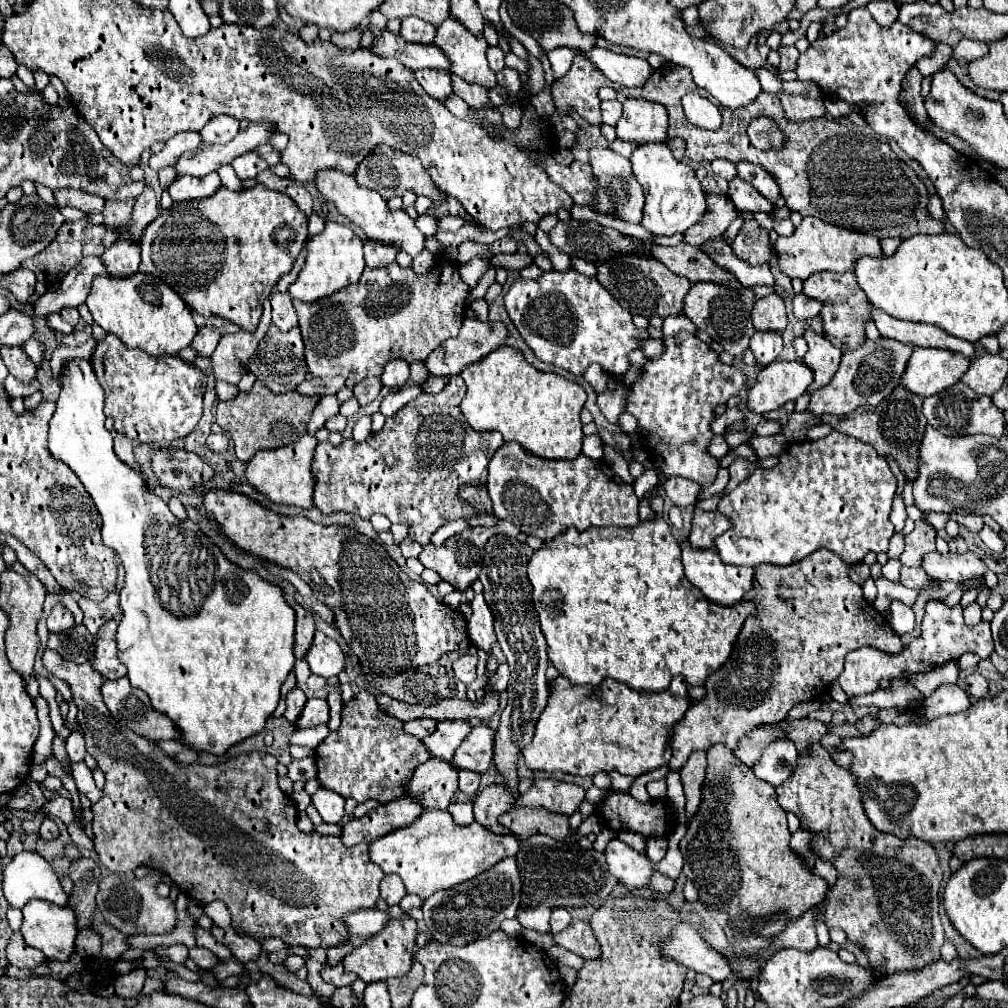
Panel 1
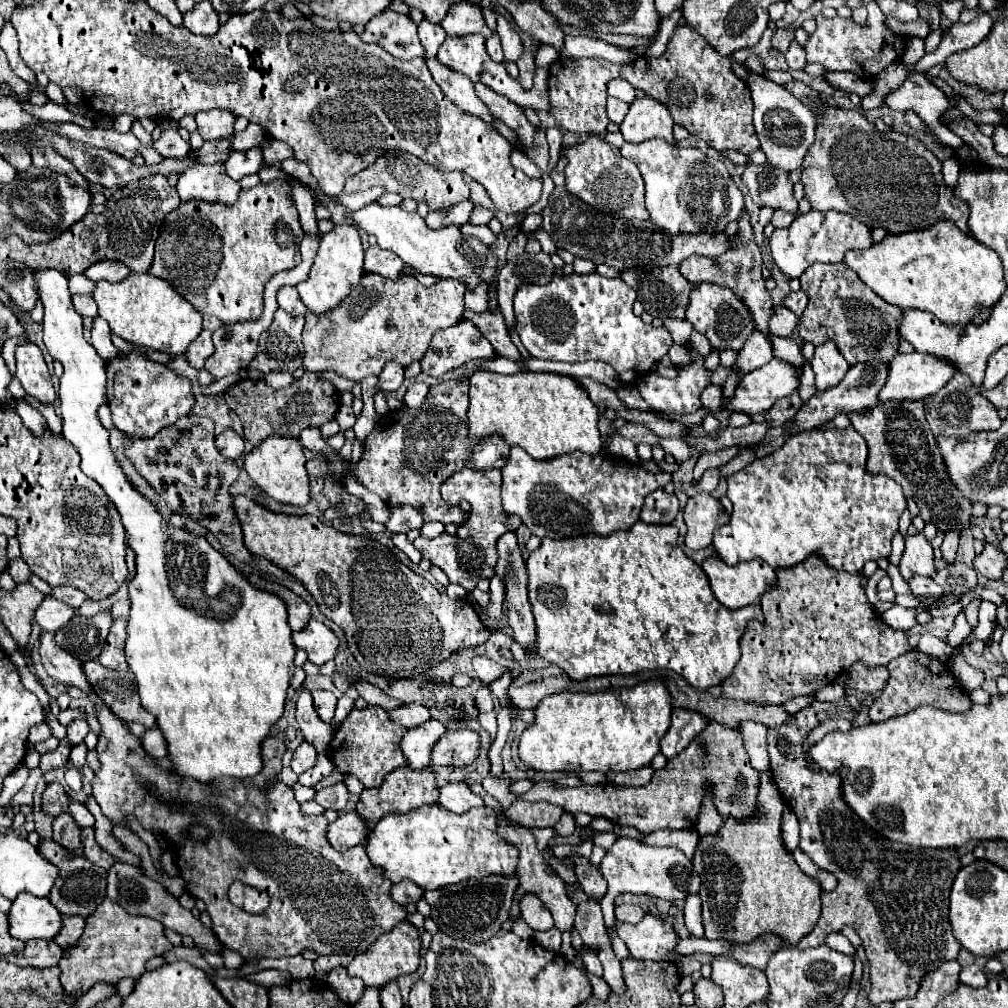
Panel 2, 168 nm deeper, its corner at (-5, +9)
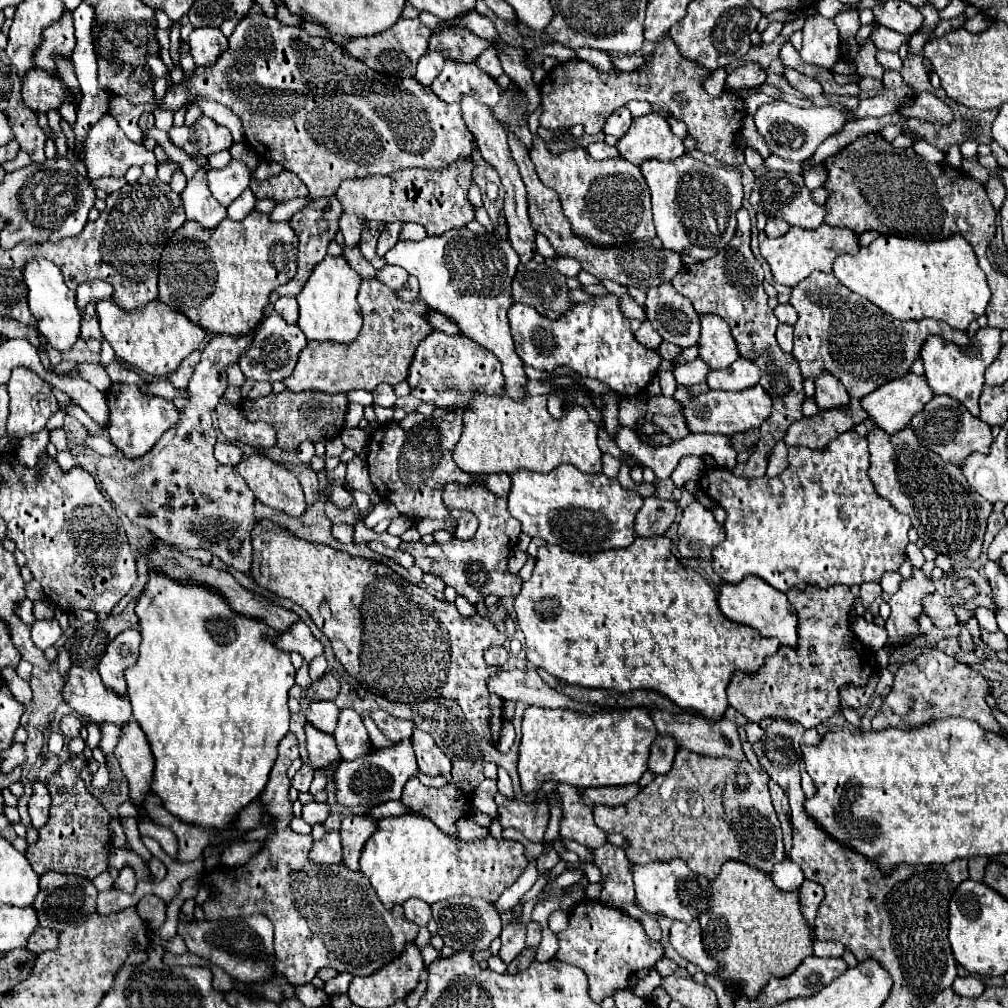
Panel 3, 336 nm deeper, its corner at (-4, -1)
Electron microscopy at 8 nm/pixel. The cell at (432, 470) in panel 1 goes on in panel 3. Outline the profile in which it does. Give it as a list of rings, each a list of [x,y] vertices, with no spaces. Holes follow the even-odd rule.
[[[459,412],[445,414],[439,420],[427,420],[421,426],[411,428],[409,432],[403,432],[403,434],[397,434],[393,430],[393,422],[381,424],[369,438],[369,470],[371,470],[371,480],[373,480],[383,502],[395,504],[397,510],[411,520],[455,516],[457,518],[457,532],[459,532],[457,538],[469,540],[477,532],[475,514],[467,512],[467,510],[453,510],[453,514],[451,514],[451,510],[443,504],[445,484],[447,482],[469,484],[471,480],[485,478],[483,486],[487,490],[491,490],[493,494],[497,494],[501,498],[507,498],[509,488],[511,488],[511,476],[505,476],[505,474],[469,476],[467,472],[461,472],[457,468],[457,464],[453,464],[453,458],[451,458],[453,444],[461,436],[461,428],[463,428],[463,422],[461,422]],[[397,438],[403,438],[403,442]],[[393,440],[397,444],[393,444]]]

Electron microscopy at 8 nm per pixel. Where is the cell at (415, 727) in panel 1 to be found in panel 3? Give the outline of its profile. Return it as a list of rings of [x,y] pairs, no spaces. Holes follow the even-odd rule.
[[[373,710],[369,716],[375,720],[377,728],[379,728],[389,740],[393,740],[393,742],[407,740],[407,738],[409,738],[409,732],[411,732],[413,726],[415,726],[413,722],[395,718],[395,716],[391,716],[391,714],[385,714],[383,710]]]

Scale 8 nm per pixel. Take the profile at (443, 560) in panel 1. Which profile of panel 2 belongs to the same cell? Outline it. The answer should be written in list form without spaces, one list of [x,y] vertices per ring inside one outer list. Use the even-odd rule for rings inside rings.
[[[498,468],[494,470],[460,470],[452,474],[441,486],[440,493],[445,502],[458,505],[461,499],[468,500],[472,504],[470,518],[458,528],[454,536],[440,534],[434,540],[426,540],[418,536],[414,540],[414,546],[422,552],[426,560],[430,560],[434,566],[442,568],[452,584],[460,584],[468,592],[472,592],[480,578],[492,578],[494,576],[494,564],[496,564],[496,540],[504,532],[517,530],[522,520],[516,515],[506,514],[500,500],[500,486],[502,475]]]

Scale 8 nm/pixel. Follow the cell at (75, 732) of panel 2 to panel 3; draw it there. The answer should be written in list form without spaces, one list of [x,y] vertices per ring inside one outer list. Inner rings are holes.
[[[67,714],[59,720],[59,728],[61,728],[63,736],[67,736],[67,738],[79,737],[82,727],[82,722],[77,717],[71,716],[71,714]]]

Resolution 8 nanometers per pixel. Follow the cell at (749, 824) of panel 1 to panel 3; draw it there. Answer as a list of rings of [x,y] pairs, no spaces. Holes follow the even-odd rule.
[[[741,862],[723,864],[719,876],[713,880],[713,900],[709,902],[707,912],[699,916],[699,924],[705,952],[719,964],[717,976],[721,976],[725,982],[737,984],[737,990],[745,998],[757,998],[761,988],[767,986],[769,978],[789,976],[803,962],[803,958],[813,954],[811,932],[805,918],[801,916],[797,892],[777,890],[767,872],[757,872],[757,868],[749,868]]]

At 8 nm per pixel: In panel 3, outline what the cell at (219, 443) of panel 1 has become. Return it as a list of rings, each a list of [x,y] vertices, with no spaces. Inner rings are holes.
[[[217,442],[215,444],[215,458],[219,464],[231,464],[231,466],[237,466],[243,458],[243,452],[237,444],[231,444],[231,442]]]

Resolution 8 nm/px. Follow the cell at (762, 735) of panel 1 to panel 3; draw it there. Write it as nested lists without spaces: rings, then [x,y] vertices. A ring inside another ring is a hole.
[[[683,748],[675,754],[673,768],[669,774],[655,776],[635,798],[623,806],[597,806],[593,808],[595,824],[605,832],[619,832],[629,842],[625,854],[629,864],[647,862],[669,862],[673,858],[683,858],[691,864],[693,872],[701,876],[717,878],[721,866],[729,860],[745,862],[757,870],[771,872],[773,864],[781,862],[783,838],[777,814],[773,810],[767,776],[763,772],[749,772],[749,762],[737,762],[731,758],[711,758],[695,752],[685,752]]]

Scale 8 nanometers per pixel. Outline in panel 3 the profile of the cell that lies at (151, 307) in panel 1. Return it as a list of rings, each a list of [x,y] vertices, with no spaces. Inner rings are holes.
[[[107,298],[101,300],[101,304],[97,304],[97,314],[101,320],[101,332],[115,350],[115,356],[119,356],[125,364],[139,368],[155,378],[163,378],[175,372],[179,364],[193,350],[197,350],[203,338],[207,336],[207,332],[193,324],[187,316],[157,300],[141,308],[141,312],[121,312],[121,308],[117,308],[117,304],[113,304],[111,298]]]

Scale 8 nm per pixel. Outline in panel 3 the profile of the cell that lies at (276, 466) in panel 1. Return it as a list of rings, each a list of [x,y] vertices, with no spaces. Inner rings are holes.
[[[253,454],[245,456],[237,464],[237,472],[243,476],[261,504],[295,518],[305,512],[305,496],[301,484],[285,466],[269,460],[263,454]]]

